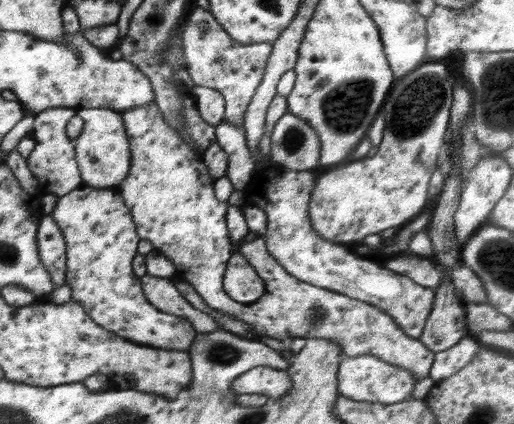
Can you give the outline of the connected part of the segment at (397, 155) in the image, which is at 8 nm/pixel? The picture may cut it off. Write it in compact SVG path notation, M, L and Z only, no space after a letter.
M427 60L404 78L396 80L389 92L390 96L387 96L388 100L382 105L386 128L376 154L328 171L314 185L308 218L322 239L350 246L368 234L379 233L387 228L397 228L398 232L423 211L430 202L427 197L428 182L438 166L438 157L446 143L453 84L450 68L436 60Z

